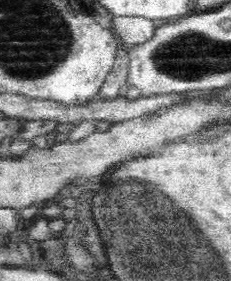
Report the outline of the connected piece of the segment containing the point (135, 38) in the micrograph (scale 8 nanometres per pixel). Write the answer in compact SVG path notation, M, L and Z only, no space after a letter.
M115 17L111 22L112 30L129 48L152 40L159 29L153 19L145 17Z

